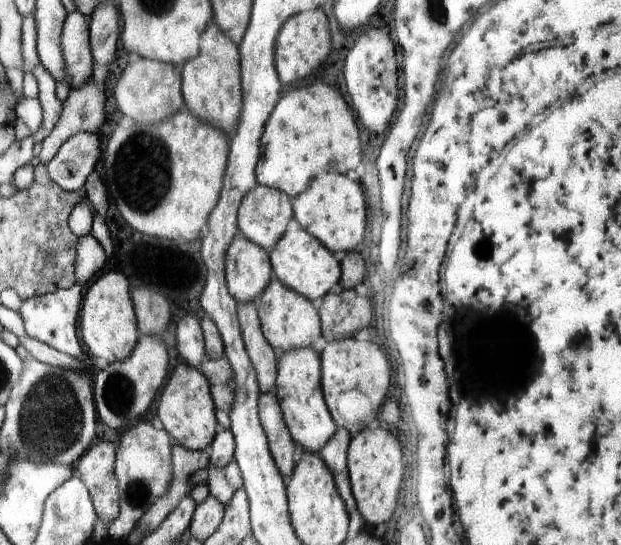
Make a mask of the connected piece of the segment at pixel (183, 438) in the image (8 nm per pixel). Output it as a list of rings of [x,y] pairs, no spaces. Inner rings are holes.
[[[178,364],[162,392],[157,416],[164,430],[179,446],[187,450],[203,451],[210,447],[218,430],[215,405],[206,376],[188,364]]]

